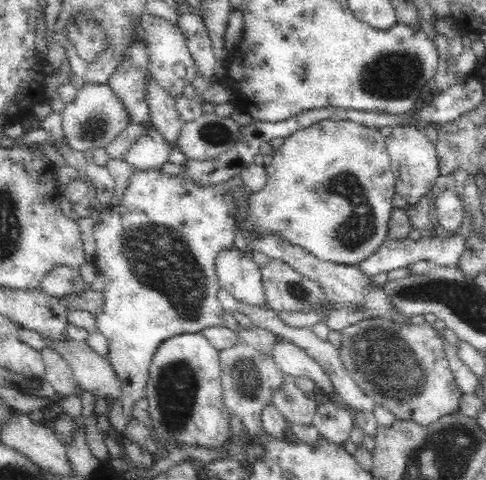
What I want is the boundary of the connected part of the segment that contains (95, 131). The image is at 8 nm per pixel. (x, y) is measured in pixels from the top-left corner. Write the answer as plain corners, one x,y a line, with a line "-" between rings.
84,79
79,84
76,98
66,103
61,115
64,140
78,152
89,153
95,148
107,147
129,124
122,104
116,100
107,83
92,82
90,79

